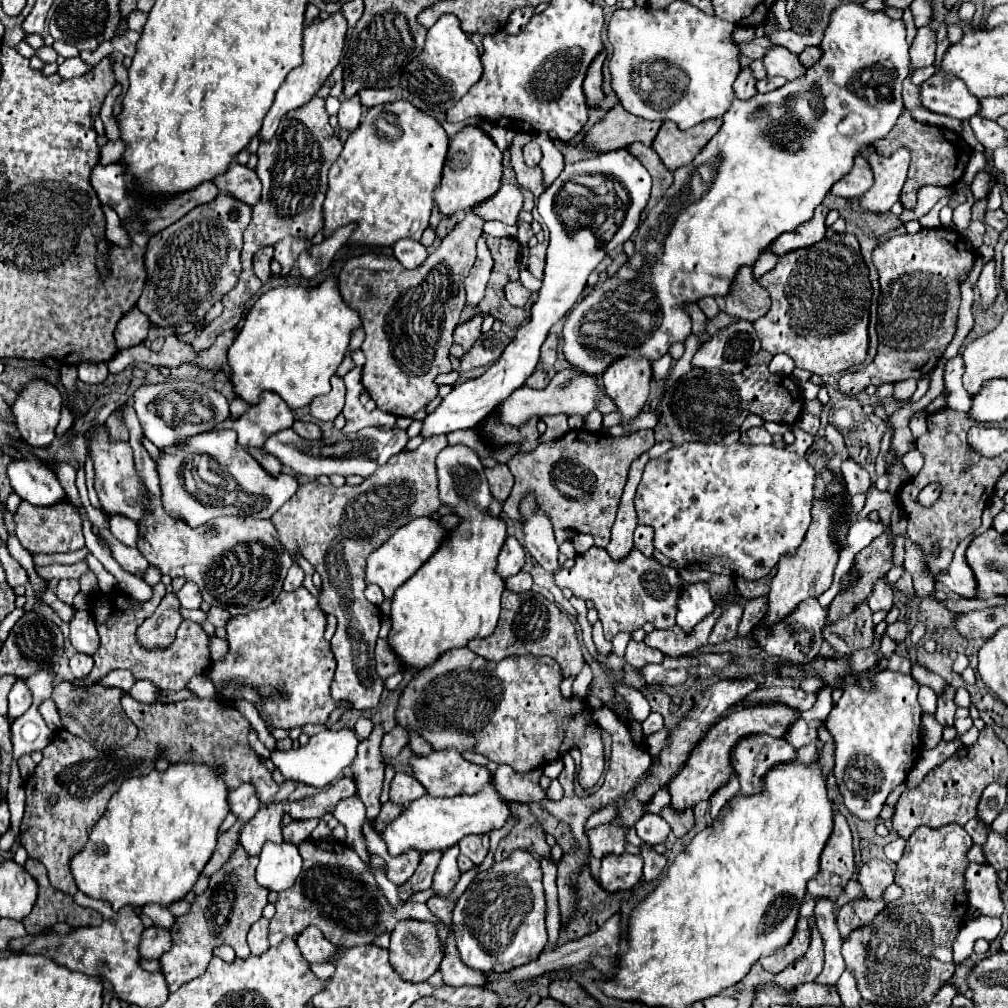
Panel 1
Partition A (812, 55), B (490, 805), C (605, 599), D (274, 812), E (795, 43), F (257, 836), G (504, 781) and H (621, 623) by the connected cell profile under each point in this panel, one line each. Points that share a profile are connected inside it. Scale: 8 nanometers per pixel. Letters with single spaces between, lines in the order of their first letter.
A
B
C H
D F
E
G

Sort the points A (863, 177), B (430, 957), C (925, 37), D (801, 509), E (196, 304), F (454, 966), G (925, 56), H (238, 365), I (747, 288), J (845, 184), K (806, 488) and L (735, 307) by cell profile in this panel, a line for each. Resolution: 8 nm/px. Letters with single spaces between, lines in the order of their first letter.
A J
B
C G
D K
E
F
H
I L

